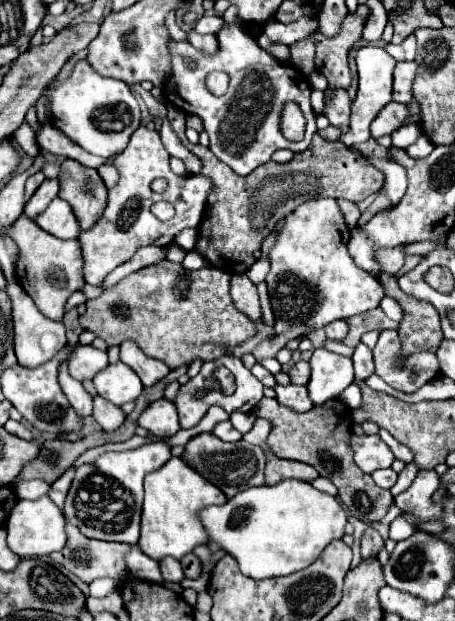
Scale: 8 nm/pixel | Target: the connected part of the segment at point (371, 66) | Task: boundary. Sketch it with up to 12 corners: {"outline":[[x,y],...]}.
{"outline":[[377,45],[355,51],[359,91],[351,103],[353,147],[391,101],[395,59]]}

